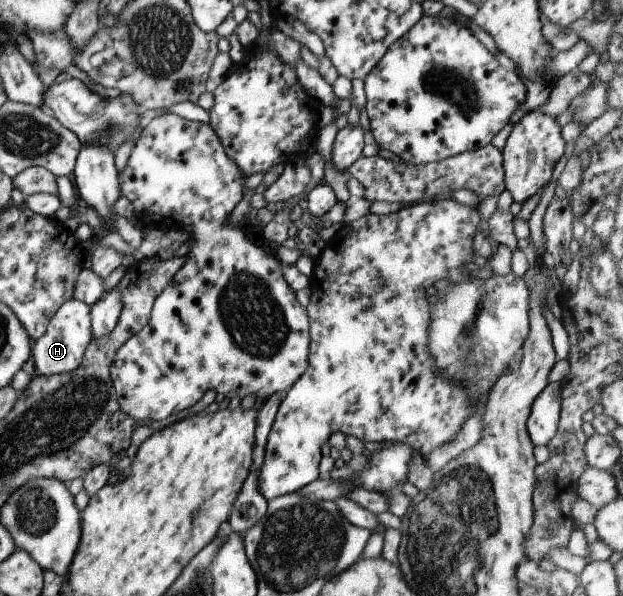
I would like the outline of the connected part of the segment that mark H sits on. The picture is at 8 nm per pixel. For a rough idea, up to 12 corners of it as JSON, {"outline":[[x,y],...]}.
{"outline":[[74,298],[30,350],[34,376],[78,368],[92,339],[89,306]]}

